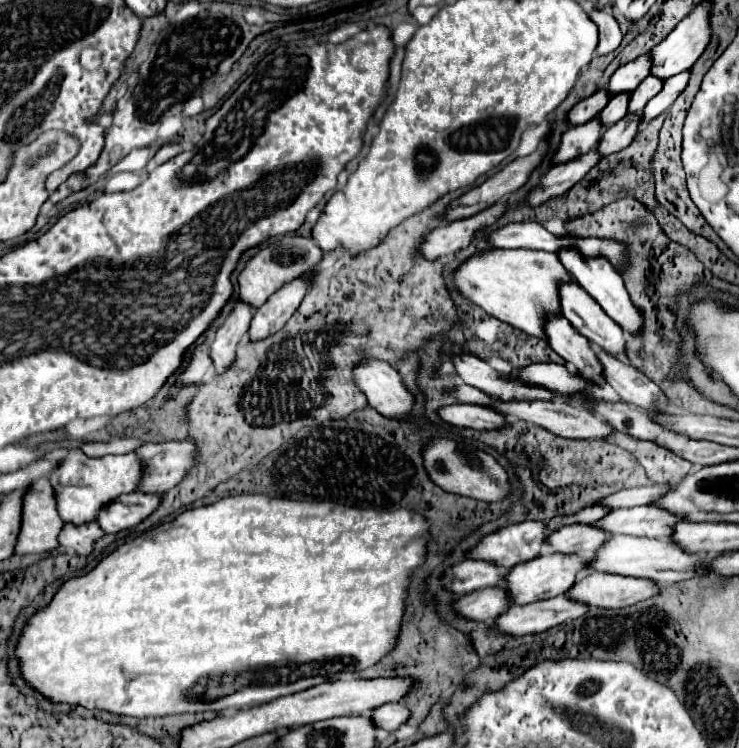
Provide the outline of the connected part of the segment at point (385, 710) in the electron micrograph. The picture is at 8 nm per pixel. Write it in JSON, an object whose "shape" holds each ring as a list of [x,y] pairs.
{"shape":[[[387,702],[387,704],[371,710],[369,718],[375,722],[377,728],[395,730],[409,718],[409,710],[401,702]]]}

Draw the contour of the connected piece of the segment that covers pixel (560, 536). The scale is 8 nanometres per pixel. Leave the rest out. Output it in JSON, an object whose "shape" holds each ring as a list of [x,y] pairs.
{"shape":[[[571,524],[561,528],[559,532],[547,534],[547,542],[543,542],[543,548],[561,554],[583,554],[585,558],[589,558],[607,538],[607,532],[589,524]]]}

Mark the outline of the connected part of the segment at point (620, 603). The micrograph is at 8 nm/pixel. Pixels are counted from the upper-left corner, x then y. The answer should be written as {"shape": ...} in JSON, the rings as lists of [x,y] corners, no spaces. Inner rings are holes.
{"shape":[[[589,572],[565,596],[589,608],[623,608],[651,598],[657,590],[659,586],[651,580]]]}

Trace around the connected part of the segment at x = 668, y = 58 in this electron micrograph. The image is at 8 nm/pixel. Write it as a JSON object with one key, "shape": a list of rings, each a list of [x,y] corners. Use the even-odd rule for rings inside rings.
{"shape":[[[709,2],[697,4],[697,6],[691,10],[691,14],[689,14],[685,20],[681,20],[681,22],[675,26],[675,30],[673,30],[661,44],[657,44],[657,46],[649,52],[649,54],[651,54],[651,74],[653,74],[653,76],[657,76],[657,78],[661,78],[661,80],[667,80],[667,78],[671,78],[671,76],[675,76],[675,74],[679,74],[679,72],[683,72],[683,70],[689,70],[689,68],[697,62],[697,58],[699,58],[699,56],[703,54],[703,50],[707,48],[709,36],[711,36],[707,18],[709,18]]]}

